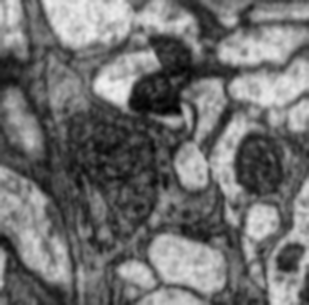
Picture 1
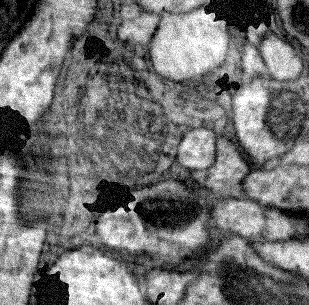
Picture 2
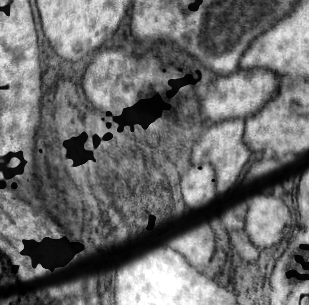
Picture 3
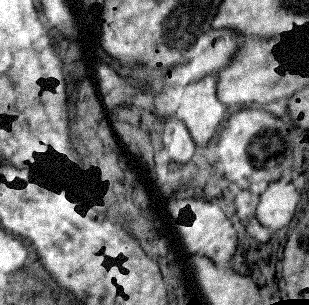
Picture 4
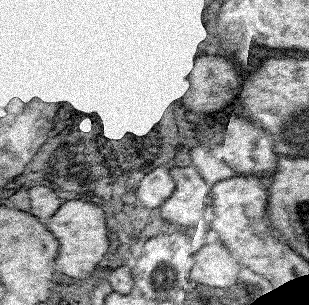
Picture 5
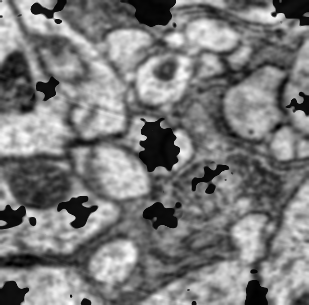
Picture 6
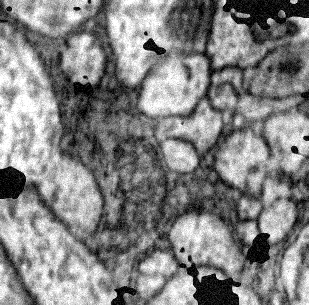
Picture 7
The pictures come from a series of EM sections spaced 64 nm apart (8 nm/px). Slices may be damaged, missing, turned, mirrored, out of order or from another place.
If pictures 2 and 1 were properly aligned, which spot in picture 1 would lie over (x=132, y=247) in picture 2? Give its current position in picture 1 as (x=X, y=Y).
(x=129, y=56)

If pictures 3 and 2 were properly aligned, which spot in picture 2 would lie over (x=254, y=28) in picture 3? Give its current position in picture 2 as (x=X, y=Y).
(x=261, y=274)

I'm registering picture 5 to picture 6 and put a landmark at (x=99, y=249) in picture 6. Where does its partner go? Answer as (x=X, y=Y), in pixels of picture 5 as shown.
(x=225, y=90)

